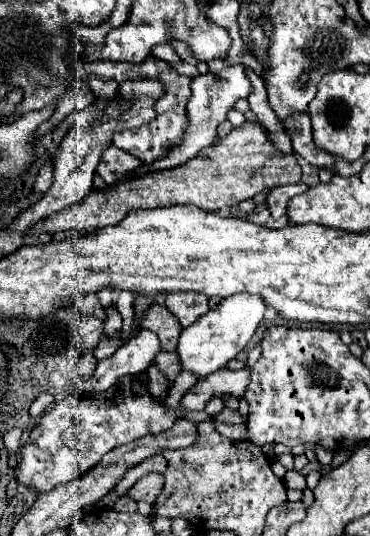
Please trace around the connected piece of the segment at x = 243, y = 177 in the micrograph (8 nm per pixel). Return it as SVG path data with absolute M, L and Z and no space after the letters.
M254 123L240 127L240 133L234 129L224 137L214 141L208 149L202 149L192 161L178 165L174 169L144 173L138 179L122 181L120 185L106 191L92 191L80 203L62 209L50 217L44 217L32 225L26 235L40 239L42 233L54 235L72 227L106 227L122 221L130 209L154 209L154 207L172 207L172 205L196 205L206 211L218 211L220 207L234 207L244 199L252 199L266 187L292 185L300 183L300 165L292 155L282 155L266 139L264 129Z

